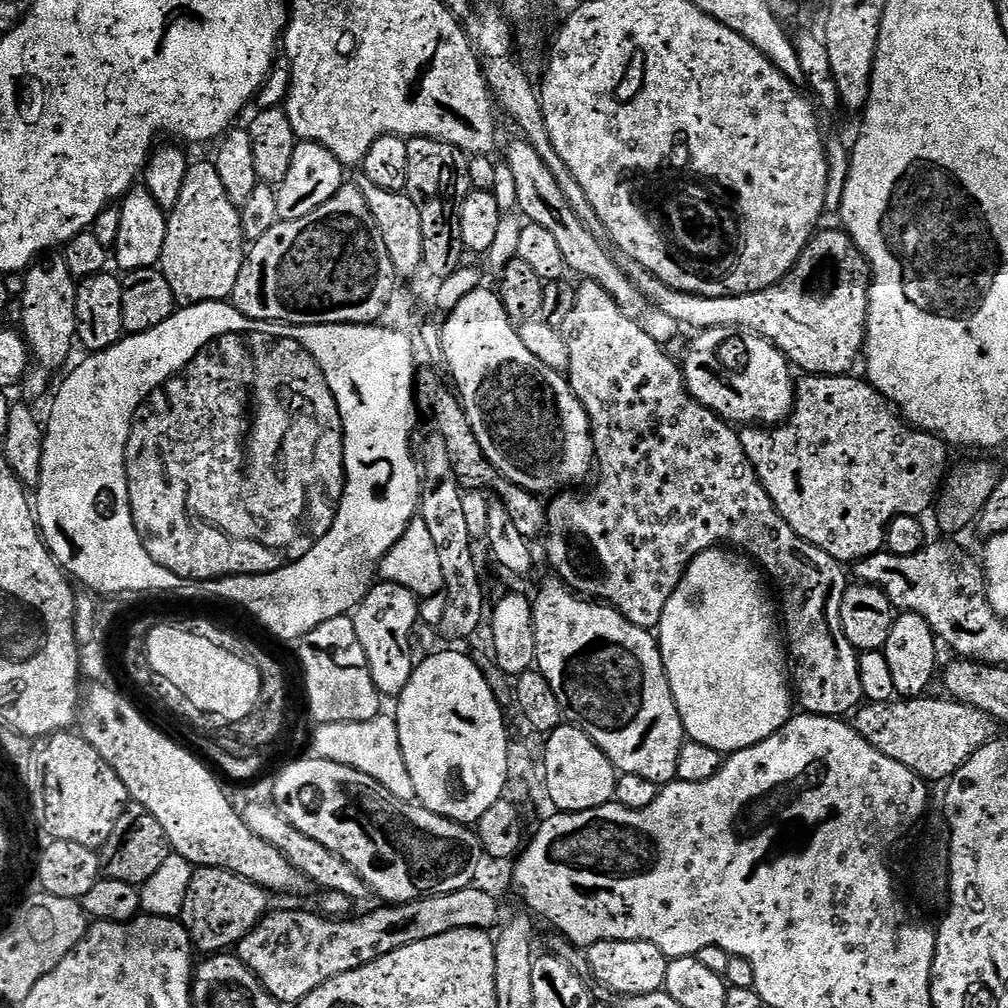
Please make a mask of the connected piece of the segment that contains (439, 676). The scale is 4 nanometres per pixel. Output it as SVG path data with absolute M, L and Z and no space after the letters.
M436 652L413 667L410 682L395 704L398 742L414 781L416 800L442 818L475 825L510 784L506 712L500 709L487 678L470 657Z

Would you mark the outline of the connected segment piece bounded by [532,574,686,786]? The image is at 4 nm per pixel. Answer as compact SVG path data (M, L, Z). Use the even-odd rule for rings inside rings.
M549 575L549 580L540 584L540 589L534 595L532 616L534 617L534 634L536 635L536 663L535 667L550 682L550 690L558 698L558 702L564 708L565 717L575 723L576 727L591 738L596 745L610 758L610 762L620 774L638 774L638 778L650 778L650 782L661 786L671 784L678 774L678 756L682 754L682 748L686 743L684 723L678 714L678 706L674 702L674 694L670 690L668 675L664 669L664 655L660 653L659 639L649 629L634 626L634 622L627 620L616 608L610 608L603 602L587 599L575 592L560 579L559 576Z

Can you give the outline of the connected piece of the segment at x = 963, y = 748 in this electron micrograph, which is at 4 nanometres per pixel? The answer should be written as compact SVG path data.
M897 698L885 704L865 703L856 709L850 723L874 750L886 754L886 758L894 758L894 762L902 762L911 772L916 772L925 782L932 780L947 781L966 763L982 746L986 746L997 735L998 724L991 716L978 710L972 704L964 704L961 700L943 698L944 700L928 700L929 698Z

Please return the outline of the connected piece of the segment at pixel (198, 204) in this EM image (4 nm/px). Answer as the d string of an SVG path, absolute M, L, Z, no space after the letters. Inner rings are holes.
M189 163L178 206L166 216L166 242L158 265L177 301L185 305L205 304L231 297L246 255L240 214L241 209L228 197L222 178L218 178L215 163Z

